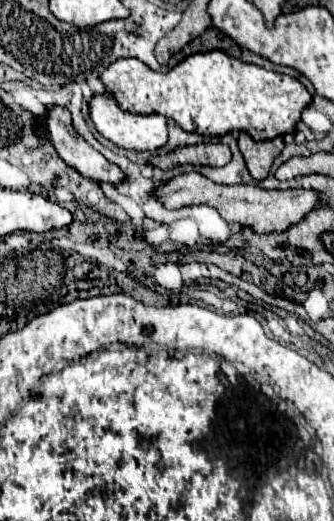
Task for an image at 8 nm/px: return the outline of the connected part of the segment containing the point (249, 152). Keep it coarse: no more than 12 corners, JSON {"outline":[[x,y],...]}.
{"outline":[[238,134],[238,148],[254,180],[264,180],[282,138],[256,142]]}

